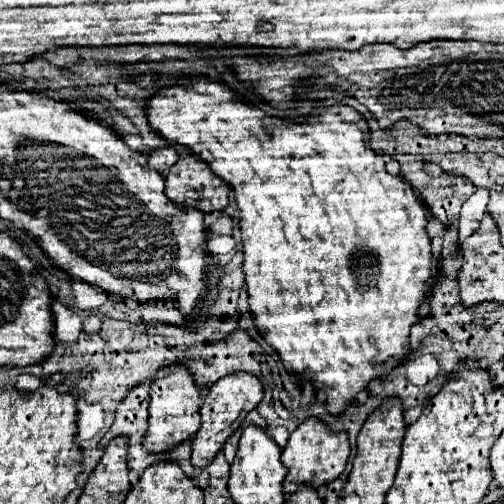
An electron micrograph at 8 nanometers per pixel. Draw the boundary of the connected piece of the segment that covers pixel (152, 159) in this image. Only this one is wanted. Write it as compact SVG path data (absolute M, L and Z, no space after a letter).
M164 147L164 149L156 149L150 157L148 157L148 163L152 169L160 171L162 175L166 175L170 171L170 167L178 161L178 153L176 149L172 147Z

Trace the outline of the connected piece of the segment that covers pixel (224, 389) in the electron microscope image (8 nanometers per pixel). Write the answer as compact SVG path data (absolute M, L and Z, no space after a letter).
M228 375L220 379L220 383L214 383L208 389L208 395L202 405L202 427L196 433L192 441L192 465L198 469L204 469L214 461L218 451L224 447L228 437L242 425L248 411L256 409L256 405L262 401L262 383L254 375Z

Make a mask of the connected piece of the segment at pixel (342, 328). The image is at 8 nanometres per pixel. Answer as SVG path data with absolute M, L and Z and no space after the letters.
M192 79L186 81L188 85L182 87L168 87L162 89L148 101L148 121L156 133L160 133L168 141L176 141L192 149L200 159L204 159L212 171L222 177L232 189L240 209L240 231L242 231L242 245L244 245L244 273L246 273L246 289L248 289L248 309L254 315L254 325L264 337L268 345L276 349L280 361L284 363L286 371L310 379L314 385L322 385L328 389L326 395L326 409L330 415L342 415L346 407L356 399L360 391L372 379L382 375L382 365L394 357L396 361L404 361L410 355L410 327L430 315L428 307L428 281L430 281L430 265L432 265L432 249L430 237L426 233L426 209L414 195L412 187L400 179L400 175L390 175L384 167L384 157L374 153L368 147L368 125L362 115L358 115L352 107L336 105L336 107L318 107L318 115L312 115L308 123L294 123L290 119L274 119L264 115L264 111L242 103L236 95L224 85L214 83L208 79Z

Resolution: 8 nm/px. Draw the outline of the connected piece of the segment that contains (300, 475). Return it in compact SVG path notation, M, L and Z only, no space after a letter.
M308 419L304 421L288 439L286 449L282 451L282 463L288 469L288 475L284 479L284 493L292 495L300 485L310 485L318 489L320 485L326 485L334 479L338 479L346 467L350 455L348 435L346 433L332 433L320 419Z

